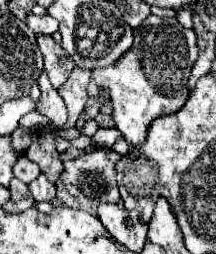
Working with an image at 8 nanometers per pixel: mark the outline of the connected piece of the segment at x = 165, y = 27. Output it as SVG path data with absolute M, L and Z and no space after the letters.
M149 16L135 28L133 48L119 58L115 66L93 72L93 82L111 94L115 128L131 146L139 146L147 138L147 128L155 118L173 114L183 108L189 98L189 74L197 60L197 36L191 28L183 28L175 18Z

